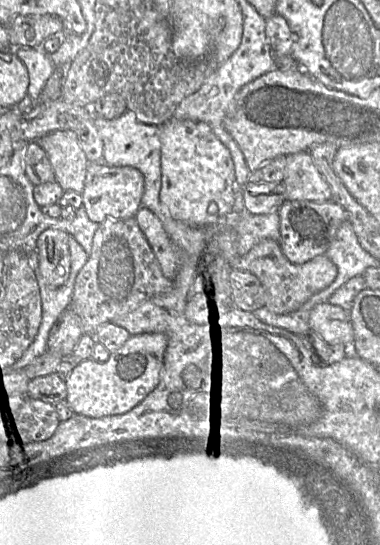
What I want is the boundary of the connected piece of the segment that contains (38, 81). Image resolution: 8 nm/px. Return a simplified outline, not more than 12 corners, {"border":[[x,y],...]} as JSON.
{"border":[[42,44],[17,48],[27,67],[27,94],[40,94],[55,70]]}

